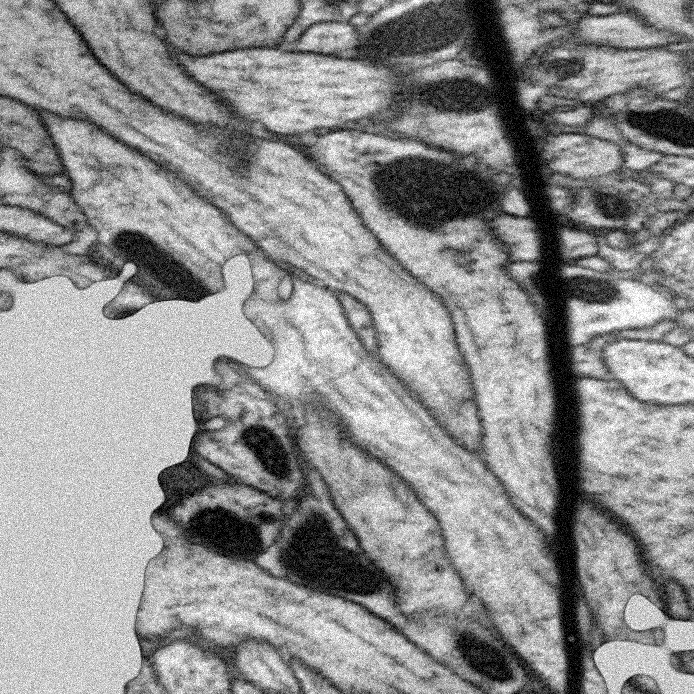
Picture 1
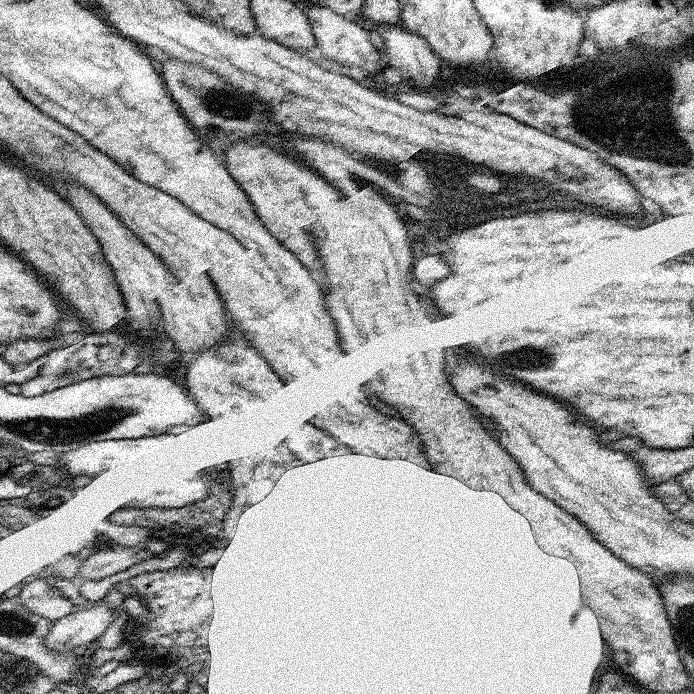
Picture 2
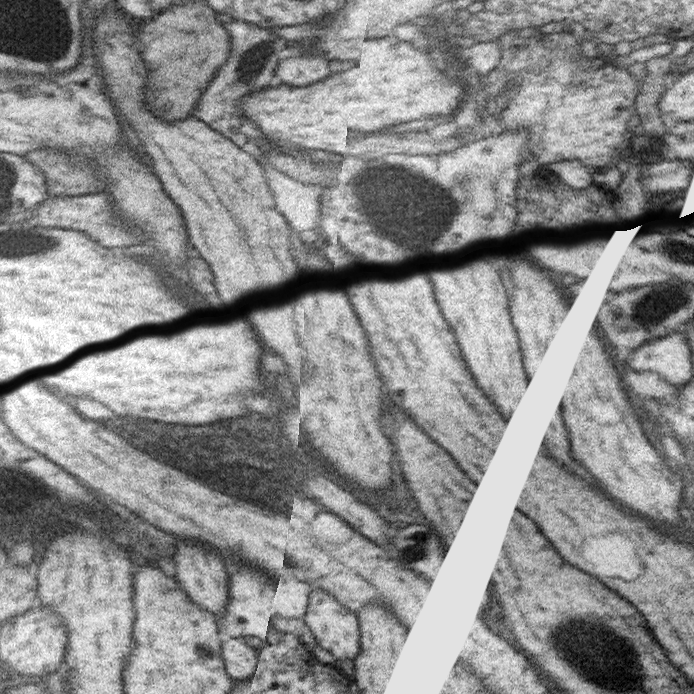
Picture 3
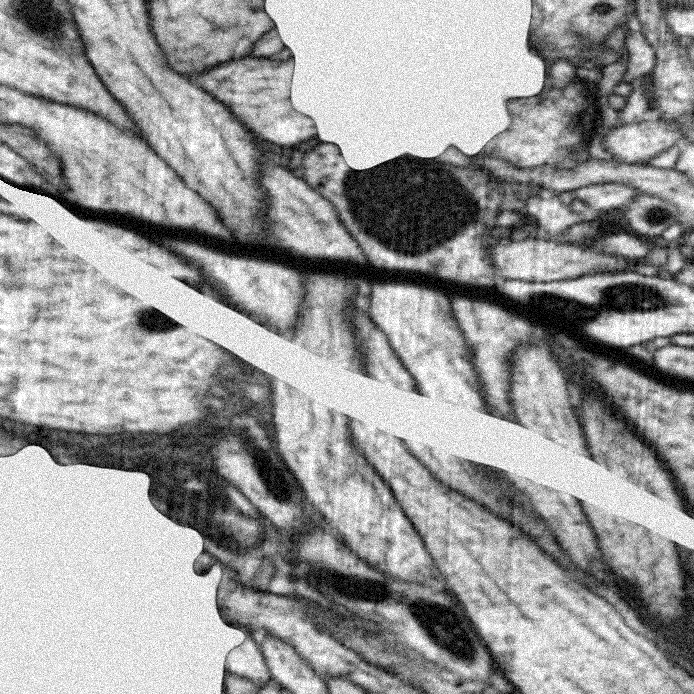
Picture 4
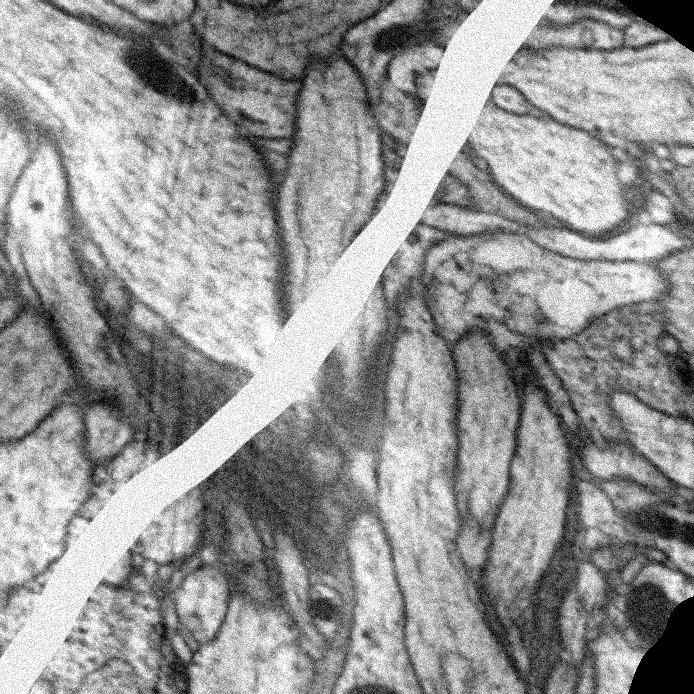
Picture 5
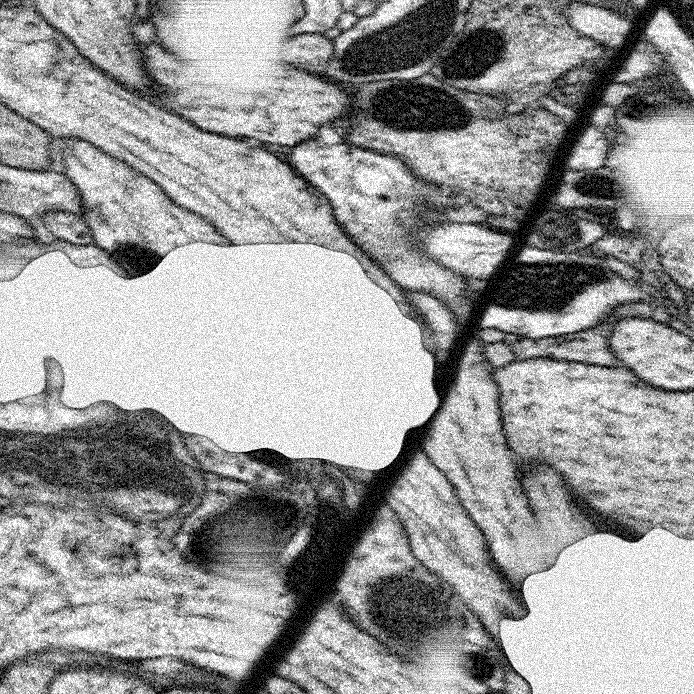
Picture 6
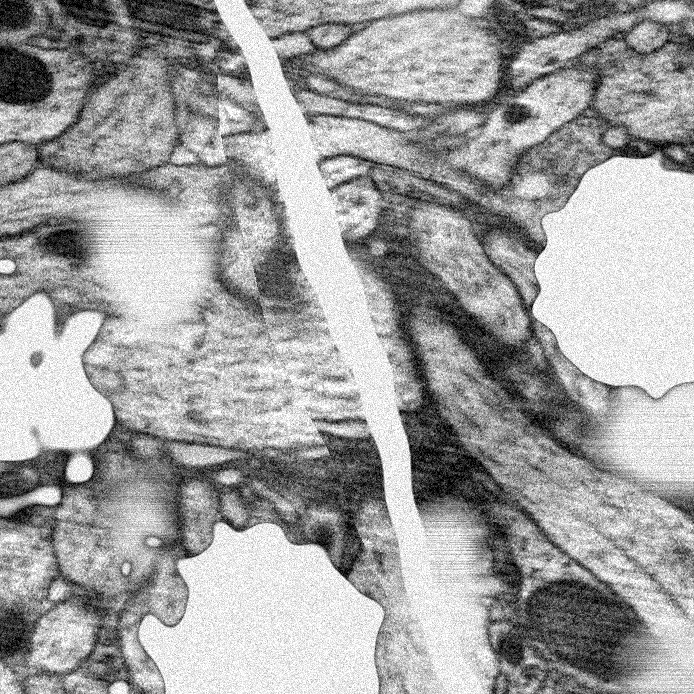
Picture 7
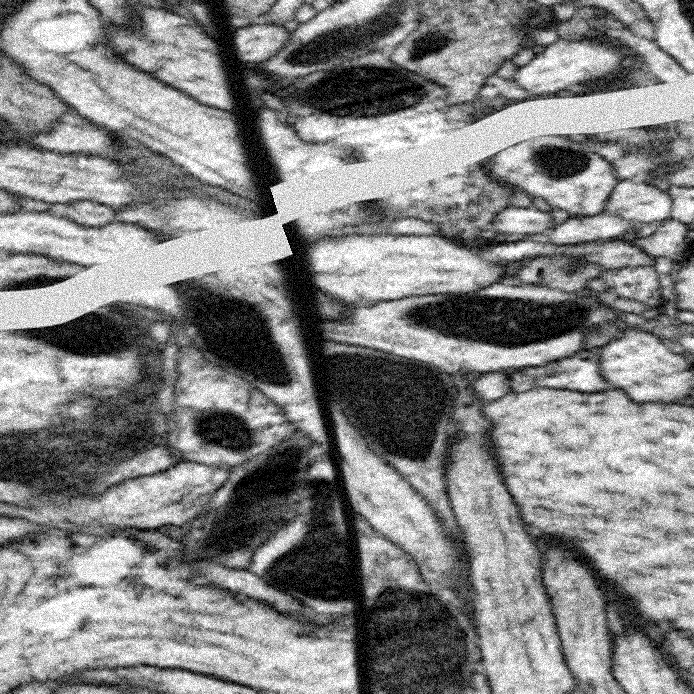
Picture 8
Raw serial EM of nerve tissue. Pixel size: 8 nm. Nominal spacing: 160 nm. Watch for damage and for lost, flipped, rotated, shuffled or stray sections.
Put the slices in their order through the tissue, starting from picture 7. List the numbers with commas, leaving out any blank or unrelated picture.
7, 5, 3, 2, 4, 1, 6, 8

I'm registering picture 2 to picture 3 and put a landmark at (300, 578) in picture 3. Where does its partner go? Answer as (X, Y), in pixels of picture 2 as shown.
(329, 78)

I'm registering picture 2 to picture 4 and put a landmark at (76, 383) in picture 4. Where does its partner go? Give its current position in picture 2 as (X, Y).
(631, 282)

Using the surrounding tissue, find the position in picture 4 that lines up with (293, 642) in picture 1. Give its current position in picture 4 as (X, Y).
(279, 651)

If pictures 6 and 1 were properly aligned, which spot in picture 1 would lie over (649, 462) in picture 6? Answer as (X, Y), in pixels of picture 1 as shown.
(623, 470)

